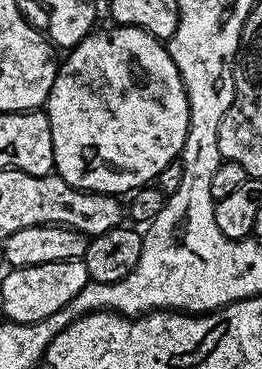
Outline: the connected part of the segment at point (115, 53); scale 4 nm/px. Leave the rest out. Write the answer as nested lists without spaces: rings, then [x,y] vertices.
[[[109,26],[103,31],[95,29],[89,35],[85,35],[67,54],[70,56],[66,60],[64,58],[61,60],[58,75],[54,78],[54,84],[50,90],[50,96],[44,104],[44,110],[52,125],[54,171],[57,175],[64,181],[68,181],[68,185],[78,187],[82,191],[95,191],[96,193],[122,197],[138,187],[147,186],[151,181],[157,180],[158,174],[164,169],[164,165],[168,165],[173,159],[181,156],[182,146],[186,140],[188,125],[190,124],[190,110],[188,109],[186,90],[180,81],[180,73],[172,61],[167,44],[139,27]]]

